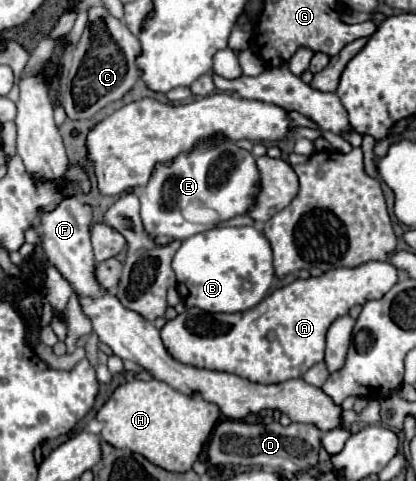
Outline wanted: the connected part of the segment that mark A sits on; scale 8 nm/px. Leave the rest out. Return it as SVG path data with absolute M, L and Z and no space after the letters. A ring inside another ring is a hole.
M364 263L364 267L354 269L332 269L320 277L310 279L296 279L286 287L280 287L272 291L268 297L264 297L254 309L248 309L246 313L202 313L200 309L192 307L184 313L176 315L176 319L166 321L166 325L160 329L162 343L170 357L184 365L192 365L198 369L212 369L212 371L226 371L234 373L238 377L250 379L254 383L282 383L288 379L302 377L312 365L320 363L324 359L324 339L330 323L342 315L348 313L354 305L364 305L368 299L380 299L380 295L388 293L392 285L398 281L398 271L388 263ZM276 331L278 339L268 341L266 333Z

